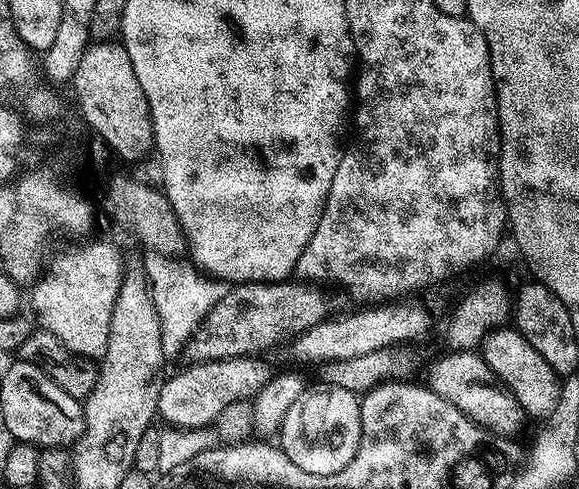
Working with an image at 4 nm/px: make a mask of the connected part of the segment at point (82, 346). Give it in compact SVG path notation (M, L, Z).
M95 240L57 253L30 289L31 308L38 327L53 334L70 352L103 357L109 346L109 328L123 286L124 271L122 254L107 240Z

